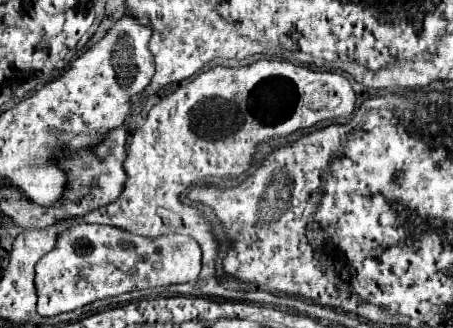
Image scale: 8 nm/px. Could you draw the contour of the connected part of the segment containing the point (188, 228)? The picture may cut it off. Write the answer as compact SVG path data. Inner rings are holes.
M258 60L244 68L210 68L208 72L202 72L198 78L194 78L188 86L178 88L174 94L162 98L146 116L146 122L134 132L132 142L126 150L124 170L126 170L126 182L122 194L116 198L116 202L110 202L104 208L92 210L82 220L92 220L98 224L114 224L130 232L146 234L146 236L158 236L158 234L190 234L196 236L196 242L202 248L202 272L196 282L182 284L190 288L192 296L220 296L226 298L226 290L220 286L216 276L216 256L220 242L212 232L210 220L206 220L198 208L184 206L180 196L186 192L186 188L196 186L210 178L232 178L236 180L240 174L244 174L256 154L256 148L262 142L274 140L274 138L286 138L298 130L312 128L318 122L324 120L350 120L356 106L356 94L352 90L352 84L348 78L336 74L336 72L316 72L300 64L284 62L284 60ZM170 216L180 216L180 226L176 228L170 220Z

